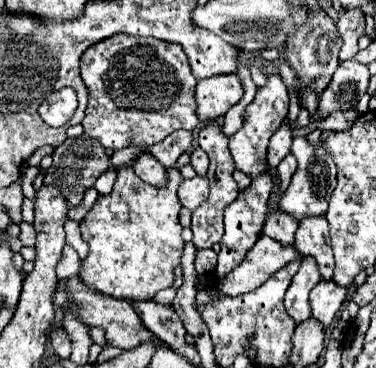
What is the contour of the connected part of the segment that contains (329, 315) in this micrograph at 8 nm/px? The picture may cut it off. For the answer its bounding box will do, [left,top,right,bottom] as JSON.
[311,280,347,328]

